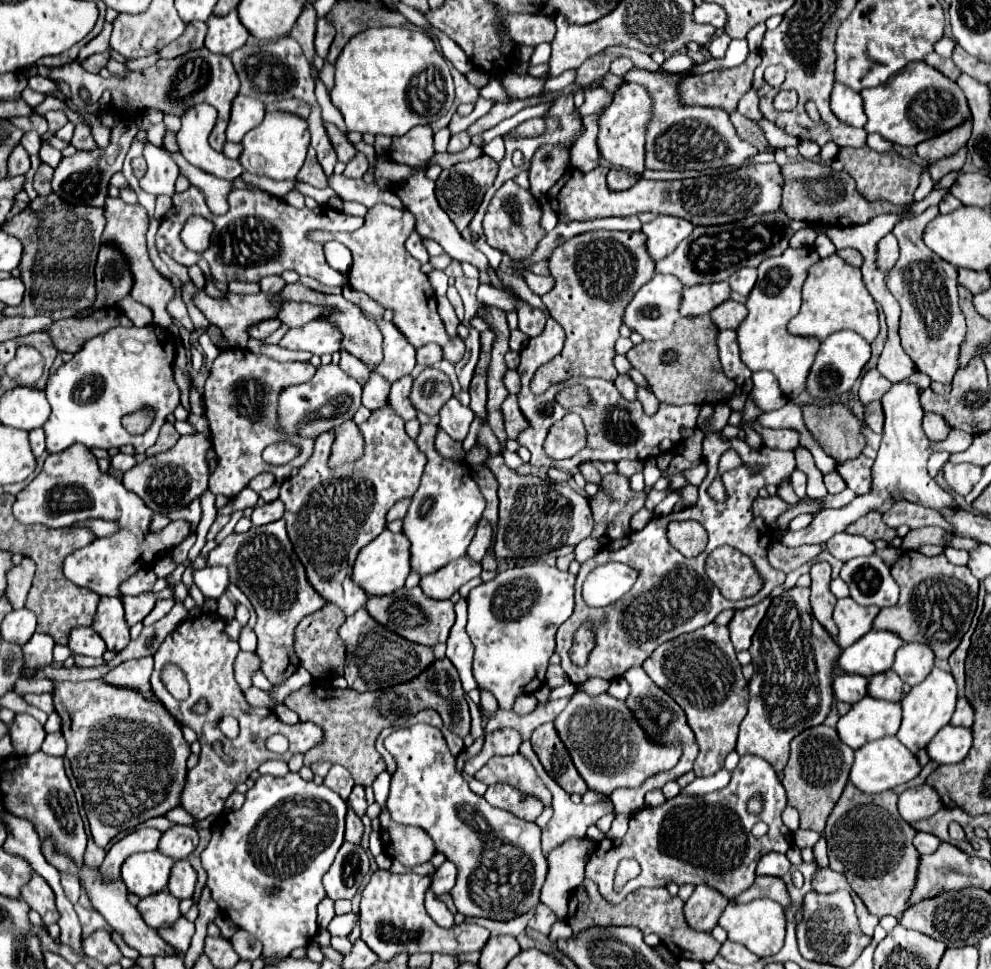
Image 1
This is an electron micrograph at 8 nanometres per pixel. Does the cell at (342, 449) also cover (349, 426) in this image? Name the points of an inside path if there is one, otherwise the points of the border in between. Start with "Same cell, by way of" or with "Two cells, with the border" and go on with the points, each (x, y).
Same cell, by way of (346, 438)

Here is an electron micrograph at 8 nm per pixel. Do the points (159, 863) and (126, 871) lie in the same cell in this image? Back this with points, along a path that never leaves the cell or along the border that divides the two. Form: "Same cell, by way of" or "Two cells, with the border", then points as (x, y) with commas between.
Same cell, by way of (142, 869)

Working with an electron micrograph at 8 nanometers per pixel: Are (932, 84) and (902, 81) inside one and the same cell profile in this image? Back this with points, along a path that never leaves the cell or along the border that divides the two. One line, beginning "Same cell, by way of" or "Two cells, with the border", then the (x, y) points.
Same cell, by way of (917, 82)

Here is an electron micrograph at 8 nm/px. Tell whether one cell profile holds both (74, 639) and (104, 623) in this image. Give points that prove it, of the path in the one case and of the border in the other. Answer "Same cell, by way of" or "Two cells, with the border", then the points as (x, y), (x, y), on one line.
Two cells, with the border (92, 627), (93, 630), (97, 632), (97, 634), (101, 636), (101, 638), (103, 638), (103, 640), (105, 641), (107, 650)

